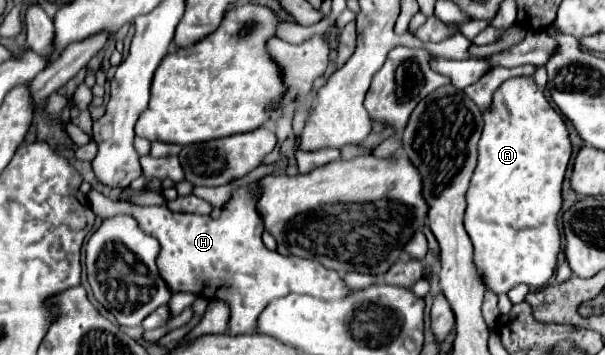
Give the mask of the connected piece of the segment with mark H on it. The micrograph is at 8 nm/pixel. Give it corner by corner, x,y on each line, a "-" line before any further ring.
254,186
240,188
226,202
218,220
198,214
170,212
166,206
138,206
124,200
110,200
96,190
90,190
88,202
96,216
110,218
116,214
128,214
136,218
140,228
160,242
158,268
172,292
194,292
207,300
224,300
230,304
230,334
256,332
258,314
268,302
286,296
290,292
302,292
308,288
316,298
336,300
348,294
342,276
336,270
328,270
322,264
304,260
298,256
282,256
266,250
262,244
262,218
254,208

